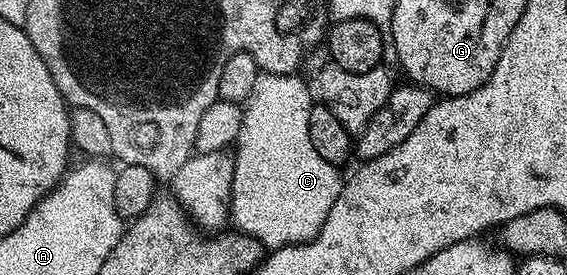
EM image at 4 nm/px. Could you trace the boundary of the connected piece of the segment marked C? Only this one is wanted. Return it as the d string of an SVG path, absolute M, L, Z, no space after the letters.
M262 72L241 114L229 191L229 220L236 231L254 236L262 246L305 244L316 238L341 193L343 176L337 173L338 165L323 162L311 146L307 118L315 96L299 77Z

